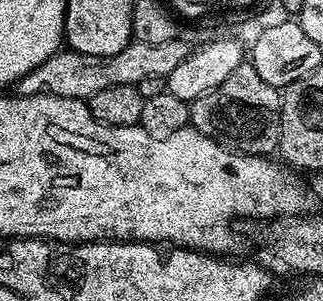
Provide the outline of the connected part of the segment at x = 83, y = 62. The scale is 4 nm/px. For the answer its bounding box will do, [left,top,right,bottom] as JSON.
[17,39,193,101]

